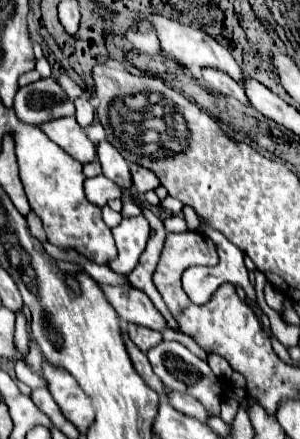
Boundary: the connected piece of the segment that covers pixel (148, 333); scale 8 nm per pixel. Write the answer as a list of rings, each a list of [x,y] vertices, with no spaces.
[[[135,323],[125,325],[125,329],[127,329],[131,341],[133,341],[143,353],[147,353],[153,345],[157,345],[157,343],[161,341],[161,333],[159,333],[159,331],[153,331],[153,329],[147,329],[147,327],[139,327],[139,325],[135,325]]]

